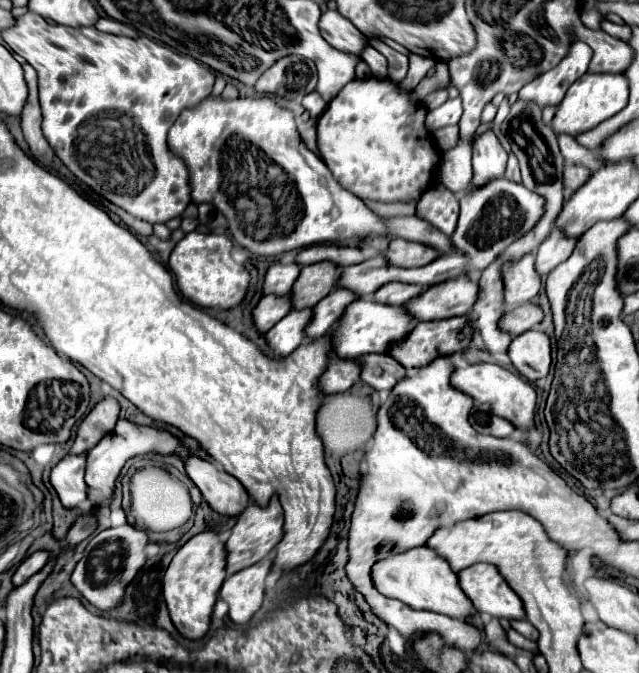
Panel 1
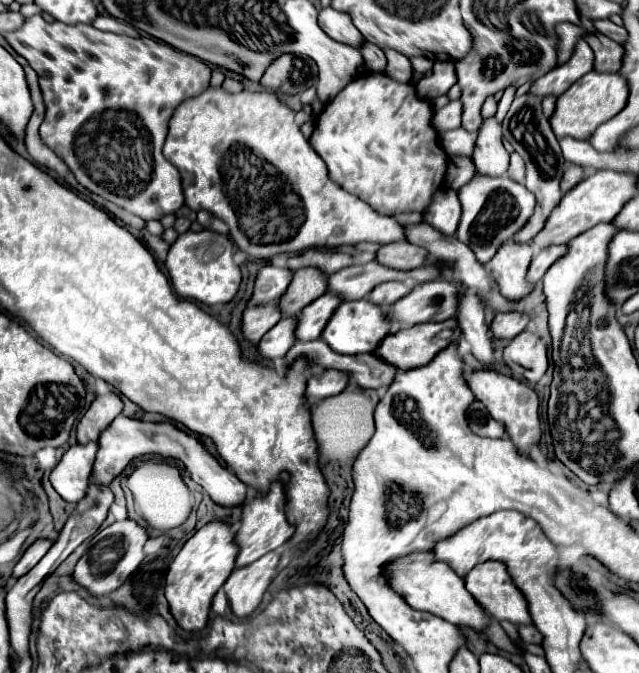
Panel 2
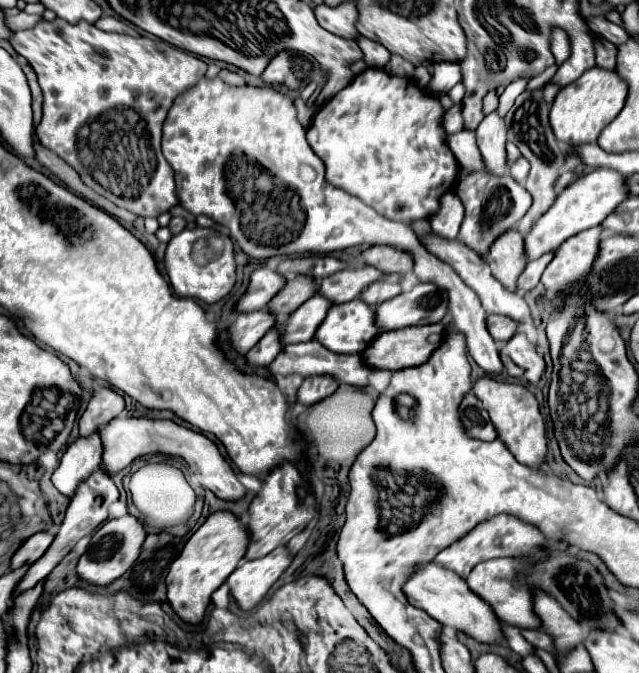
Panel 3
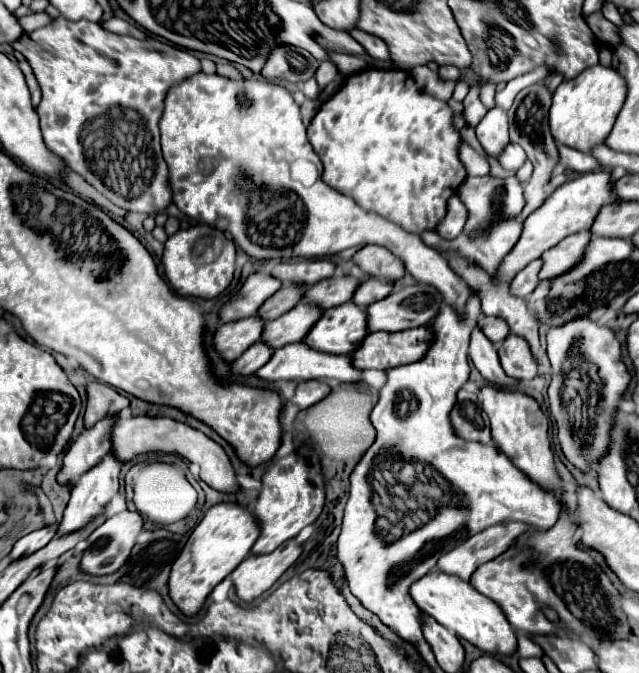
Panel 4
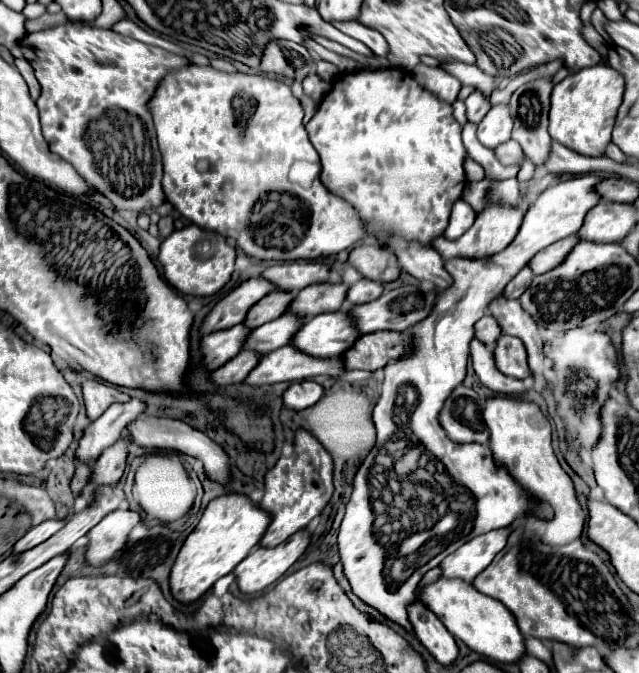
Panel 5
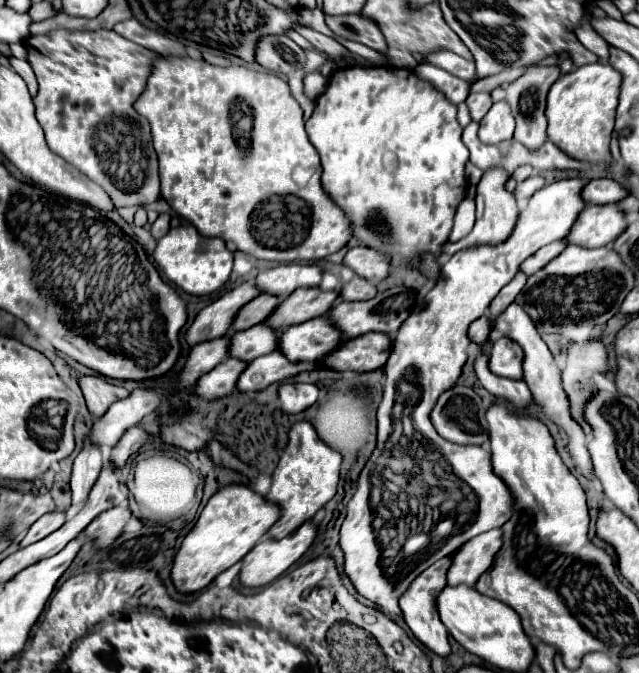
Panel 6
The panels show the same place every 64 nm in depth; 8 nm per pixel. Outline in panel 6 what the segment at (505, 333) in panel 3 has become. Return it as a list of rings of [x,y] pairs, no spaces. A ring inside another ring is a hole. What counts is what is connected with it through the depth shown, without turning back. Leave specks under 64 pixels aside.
[[[484,314],[482,318],[478,318],[478,320],[474,320],[474,322],[470,324],[468,336],[470,336],[470,340],[472,340],[474,344],[482,346],[482,344],[486,344],[486,342],[488,342],[490,332],[492,332],[492,328],[490,328],[490,318]]]

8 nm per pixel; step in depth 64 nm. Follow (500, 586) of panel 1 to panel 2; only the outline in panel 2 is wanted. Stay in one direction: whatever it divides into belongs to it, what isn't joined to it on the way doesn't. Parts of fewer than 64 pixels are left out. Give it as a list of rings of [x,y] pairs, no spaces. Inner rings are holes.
[[[502,562],[476,564],[464,576],[466,590],[474,600],[496,620],[510,620],[514,624],[530,624],[528,604],[522,592],[514,586]]]

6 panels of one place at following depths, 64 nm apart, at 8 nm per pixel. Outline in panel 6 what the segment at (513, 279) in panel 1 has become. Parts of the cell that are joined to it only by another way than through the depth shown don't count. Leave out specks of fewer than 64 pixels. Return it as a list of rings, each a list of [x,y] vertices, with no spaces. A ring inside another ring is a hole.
[[[494,168],[494,170],[488,170],[484,172],[480,184],[478,184],[478,194],[476,194],[476,224],[472,228],[472,232],[468,236],[464,236],[464,240],[458,240],[458,242],[448,242],[444,244],[444,256],[452,256],[464,248],[472,248],[472,246],[496,246],[504,240],[508,240],[508,236],[512,234],[512,228],[516,226],[516,220],[518,220],[518,206],[516,206],[516,200],[510,192],[506,192],[504,184],[508,180],[508,174],[500,168]]]

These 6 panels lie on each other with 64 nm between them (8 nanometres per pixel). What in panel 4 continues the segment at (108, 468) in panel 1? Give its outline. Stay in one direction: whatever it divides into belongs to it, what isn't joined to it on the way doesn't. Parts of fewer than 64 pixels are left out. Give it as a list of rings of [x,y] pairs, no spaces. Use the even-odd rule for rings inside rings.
[[[125,408],[118,414],[119,417],[114,420],[114,426],[112,426],[112,438],[110,440],[112,440],[112,454],[122,464],[126,464],[134,456],[146,454],[146,452],[178,454],[192,464],[200,464],[200,480],[206,482],[210,488],[214,488],[222,494],[240,492],[240,486],[238,486],[236,476],[234,476],[234,468],[232,468],[226,452],[222,450],[220,444],[210,440],[206,434],[169,417],[132,416],[131,412],[126,411]]]

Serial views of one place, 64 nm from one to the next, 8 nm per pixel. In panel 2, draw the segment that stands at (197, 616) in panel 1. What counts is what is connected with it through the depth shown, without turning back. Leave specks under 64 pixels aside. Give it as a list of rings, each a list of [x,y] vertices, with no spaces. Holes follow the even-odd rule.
[[[214,520],[202,530],[198,530],[172,560],[166,576],[164,594],[170,604],[170,612],[182,630],[200,632],[206,628],[212,598],[234,570],[236,554],[238,548],[234,544],[234,534],[230,532],[230,526],[220,520]]]

